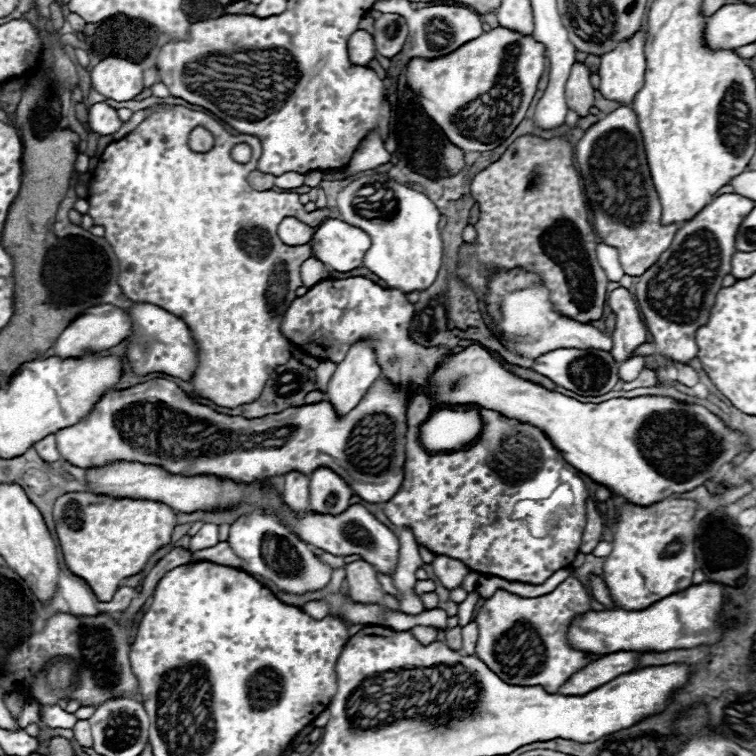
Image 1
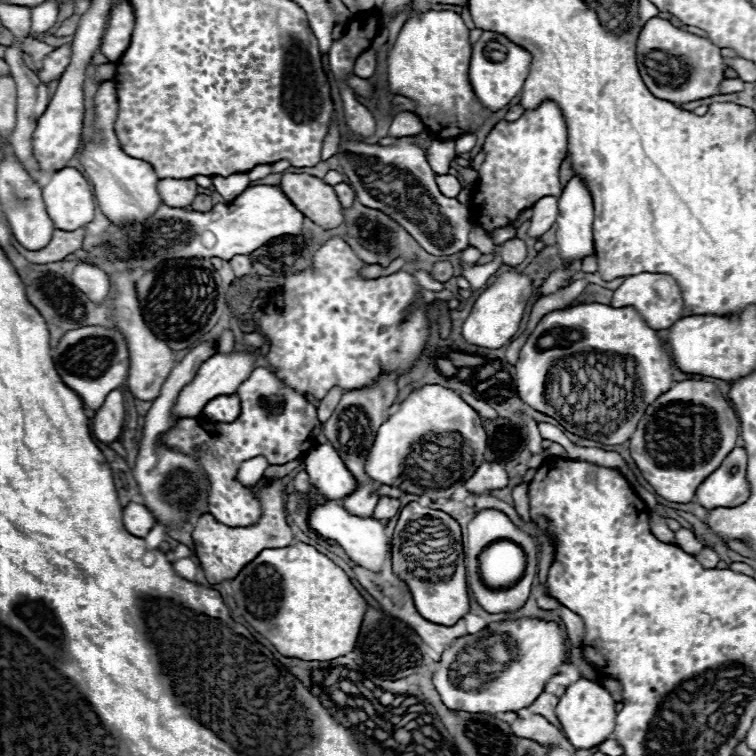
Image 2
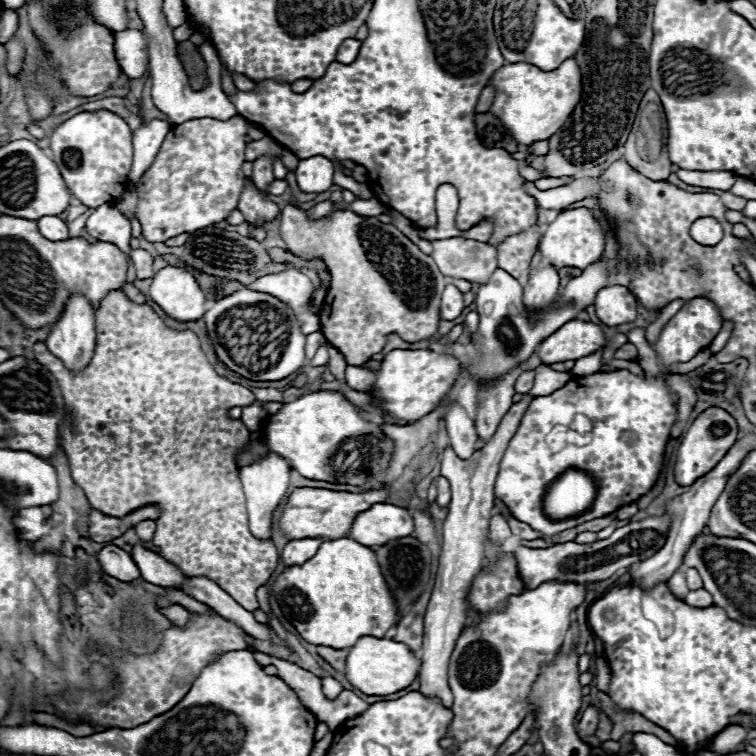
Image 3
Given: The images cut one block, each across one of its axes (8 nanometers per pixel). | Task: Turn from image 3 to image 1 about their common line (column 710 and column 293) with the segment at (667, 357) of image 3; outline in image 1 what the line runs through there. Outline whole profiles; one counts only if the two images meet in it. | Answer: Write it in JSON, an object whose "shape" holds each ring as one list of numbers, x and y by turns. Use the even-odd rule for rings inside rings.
{"shape":[[356,276,356,278,346,278,346,280,322,280,316,286,312,286,304,296,296,298,282,322,282,334,294,342,296,346,300,346,302,350,306,350,308,354,312,354,318,360,332,360,332,362,342,362,346,352,350,350,350,346,362,338,372,338,374,340,374,350,378,354,378,364,384,370,384,376,390,378,396,384,408,384,408,382,418,382,422,384,424,378,428,376,428,372,436,366,436,362,444,356,450,354,450,350,442,350,442,348,422,348,418,344,414,344,408,338,408,326,410,320,414,316,414,306,406,300,406,294,400,290,384,290,378,284,374,284,368,278]]}

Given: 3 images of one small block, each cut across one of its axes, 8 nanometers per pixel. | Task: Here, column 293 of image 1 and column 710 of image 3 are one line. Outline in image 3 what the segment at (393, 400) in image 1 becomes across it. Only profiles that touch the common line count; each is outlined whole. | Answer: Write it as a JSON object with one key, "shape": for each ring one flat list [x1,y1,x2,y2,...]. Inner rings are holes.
{"shape":[[708,408,704,410,688,428,688,432,682,436,682,444,678,448,678,456,676,456,676,464,674,464,674,478,680,486,692,486,700,476,704,476,704,472,710,472,728,452,728,448,732,448,732,444,736,442,736,434,738,434,738,426,736,420,722,408]]}

